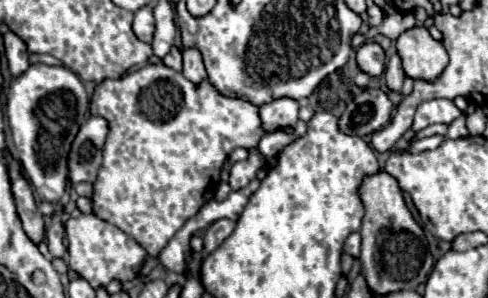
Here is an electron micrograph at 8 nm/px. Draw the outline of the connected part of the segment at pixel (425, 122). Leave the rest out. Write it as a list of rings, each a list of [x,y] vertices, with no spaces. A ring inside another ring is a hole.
[[[428,100],[422,102],[414,114],[412,130],[422,130],[430,124],[450,124],[456,120],[462,112],[454,106],[452,100]]]

